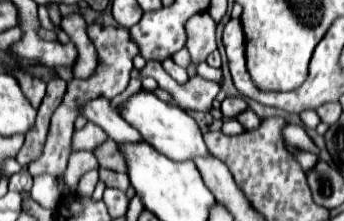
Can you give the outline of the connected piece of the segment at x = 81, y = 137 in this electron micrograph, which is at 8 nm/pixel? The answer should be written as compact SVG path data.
M87 123L81 131L75 131L75 135L73 135L73 151L79 151L79 149L95 151L105 139L107 139L107 135L97 125Z

